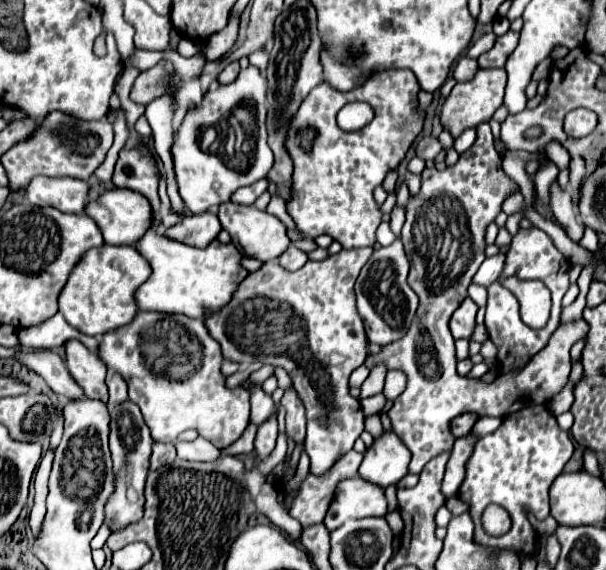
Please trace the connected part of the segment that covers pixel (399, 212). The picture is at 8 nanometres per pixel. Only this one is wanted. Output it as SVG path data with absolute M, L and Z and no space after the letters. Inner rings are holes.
M395 205L395 207L391 209L391 221L389 221L391 231L393 231L395 235L399 235L403 223L405 223L405 205Z

